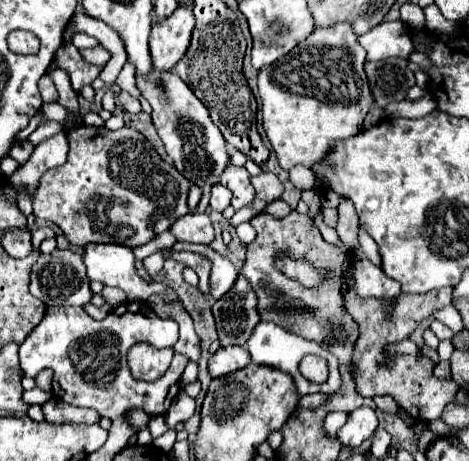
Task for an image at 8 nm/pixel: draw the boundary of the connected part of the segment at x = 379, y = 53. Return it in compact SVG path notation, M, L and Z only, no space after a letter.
M402 20L380 22L374 30L358 36L358 42L368 52L368 60L386 60L392 56L408 58L414 50L412 38Z

